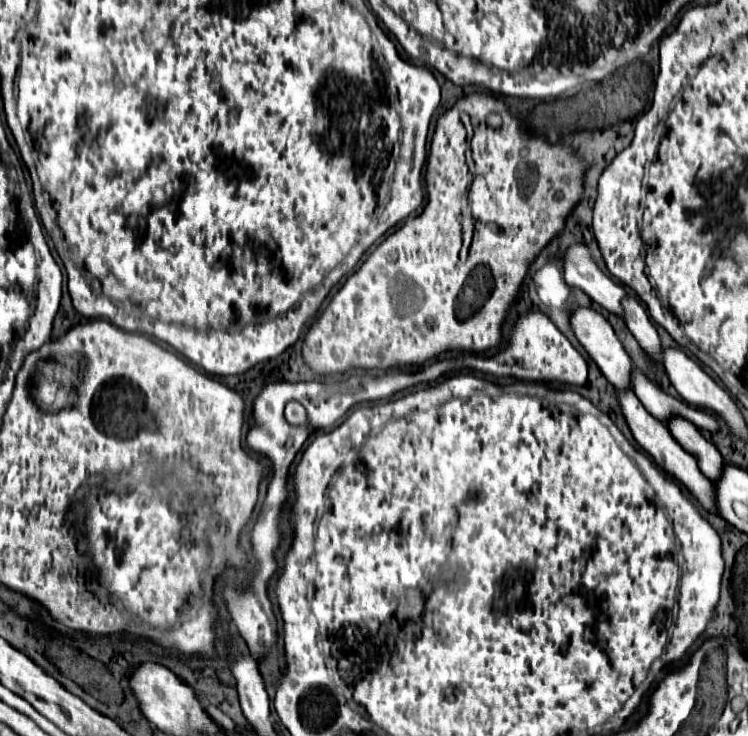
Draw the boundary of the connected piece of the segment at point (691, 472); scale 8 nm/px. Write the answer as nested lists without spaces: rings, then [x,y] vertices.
[[[619,391],[617,397],[619,397],[623,415],[625,415],[627,423],[629,423],[629,429],[631,429],[635,441],[655,459],[655,463],[657,463],[663,471],[667,471],[671,477],[675,477],[677,481],[681,481],[681,483],[691,491],[691,495],[699,501],[699,505],[701,505],[705,511],[709,511],[709,513],[713,513],[713,515],[719,515],[717,503],[713,505],[713,483],[711,483],[705,475],[701,475],[701,471],[699,471],[697,461],[693,459],[693,455],[685,453],[685,449],[673,439],[673,435],[669,433],[669,429],[667,429],[661,421],[657,421],[653,415],[649,415],[649,413],[645,411],[645,407],[641,405],[641,401],[639,401],[631,391]]]

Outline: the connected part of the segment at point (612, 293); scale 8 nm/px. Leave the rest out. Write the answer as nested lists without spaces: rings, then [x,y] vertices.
[[[577,243],[565,253],[565,281],[573,287],[583,289],[609,313],[621,317],[621,299],[625,299],[627,291],[599,271],[597,263],[591,259],[587,245]]]

